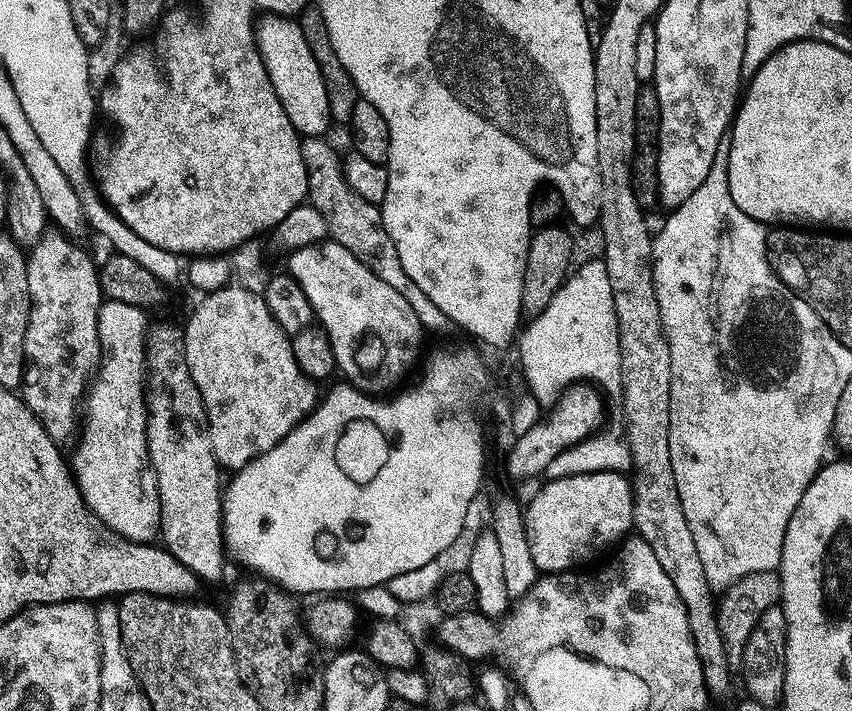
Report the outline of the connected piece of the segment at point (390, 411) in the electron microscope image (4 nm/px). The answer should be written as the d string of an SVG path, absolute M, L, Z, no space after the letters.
M459 351L454 352L436 352L432 356L432 362L428 366L428 374L424 378L425 388L416 388L413 392L401 391L399 394L393 395L391 399L377 398L369 396L367 392L360 391L359 388L353 388L351 383L343 382L332 393L323 397L322 403L317 407L316 411L308 417L304 423L286 437L278 446L274 446L274 450L270 450L266 454L262 454L256 460L251 460L244 468L239 469L235 473L236 476L232 480L232 485L227 485L224 497L224 534L226 537L226 548L232 556L244 568L249 568L252 572L257 572L261 581L267 582L289 594L295 594L297 597L312 596L319 597L321 594L359 594L367 588L382 588L387 586L392 579L398 578L400 575L410 574L411 571L420 570L422 567L429 566L431 563L439 561L443 552L448 552L460 540L460 535L464 532L464 523L468 520L468 511L472 508L472 503L476 500L476 495L480 492L480 487L484 484L484 463L487 462L488 456L484 453L484 424L480 421L480 416L476 413L475 384L473 383L474 369L470 360L465 360Z

